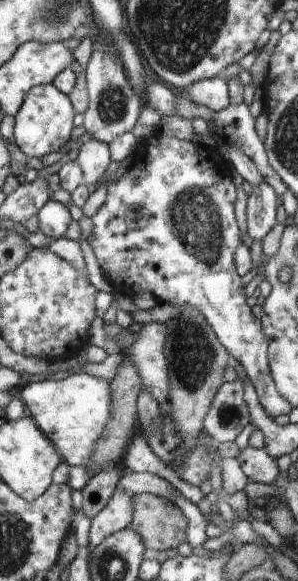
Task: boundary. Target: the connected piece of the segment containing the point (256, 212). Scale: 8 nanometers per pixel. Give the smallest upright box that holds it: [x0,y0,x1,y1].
[247,181,279,242]

